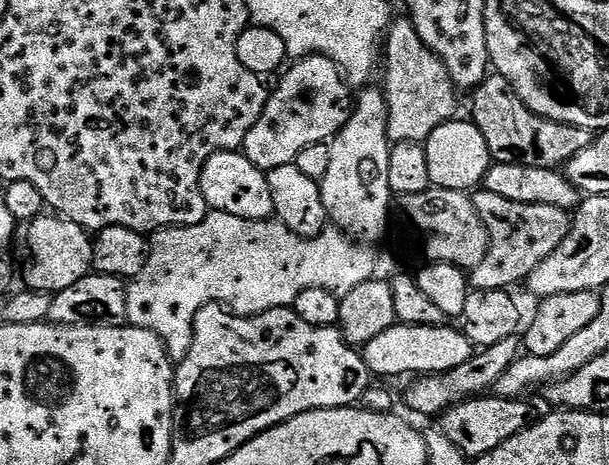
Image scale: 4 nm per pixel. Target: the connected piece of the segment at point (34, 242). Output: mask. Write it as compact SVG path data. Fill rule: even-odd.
M43 215L19 224L16 229L17 245L16 265L20 270L21 280L22 277L26 280L24 285L27 289L35 289L41 293L55 295L68 287L72 287L72 283L80 283L80 279L89 277L94 267L94 242L91 234L61 215Z

